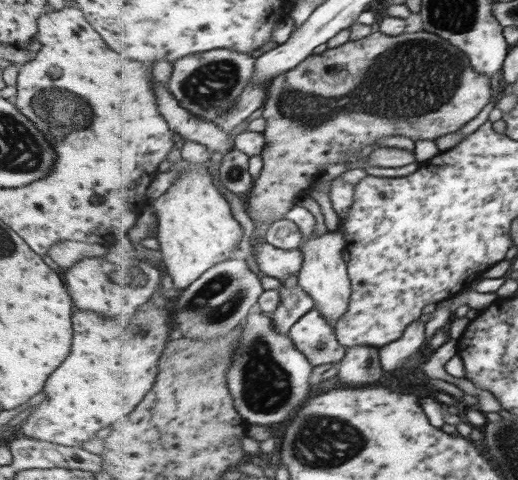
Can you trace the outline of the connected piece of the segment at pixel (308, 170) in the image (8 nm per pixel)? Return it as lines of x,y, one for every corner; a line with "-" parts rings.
424,29
398,36
390,36
379,30
364,38
345,42
342,46
329,48
322,54
313,53
295,70
276,77
269,83
262,115
266,120
263,131
266,146
262,151
264,168
255,180
248,200
248,215
255,225
251,239
253,255
256,257
260,245
267,242
266,237
273,223
281,221
286,213
298,205
298,200
317,183
326,165
347,162
365,145
375,145
379,139
391,135
411,137
417,142
437,140
441,135
459,131
463,125
475,119
485,105
491,103
491,97
493,93
489,77
473,69
468,54
452,42

